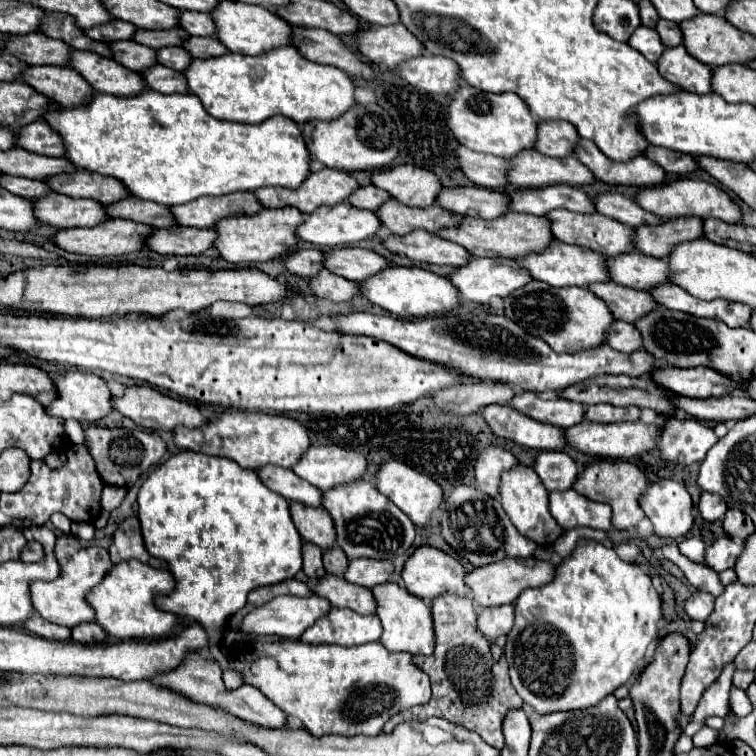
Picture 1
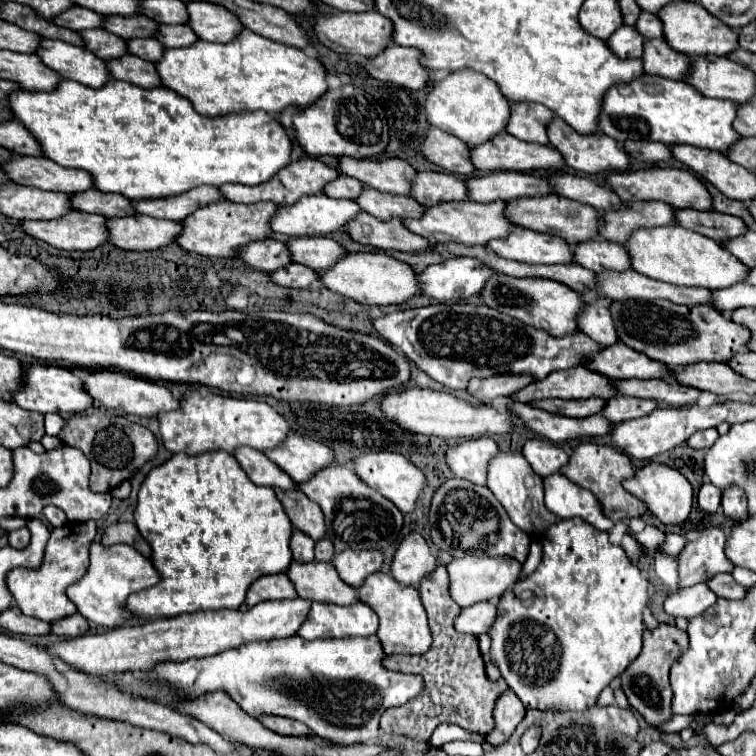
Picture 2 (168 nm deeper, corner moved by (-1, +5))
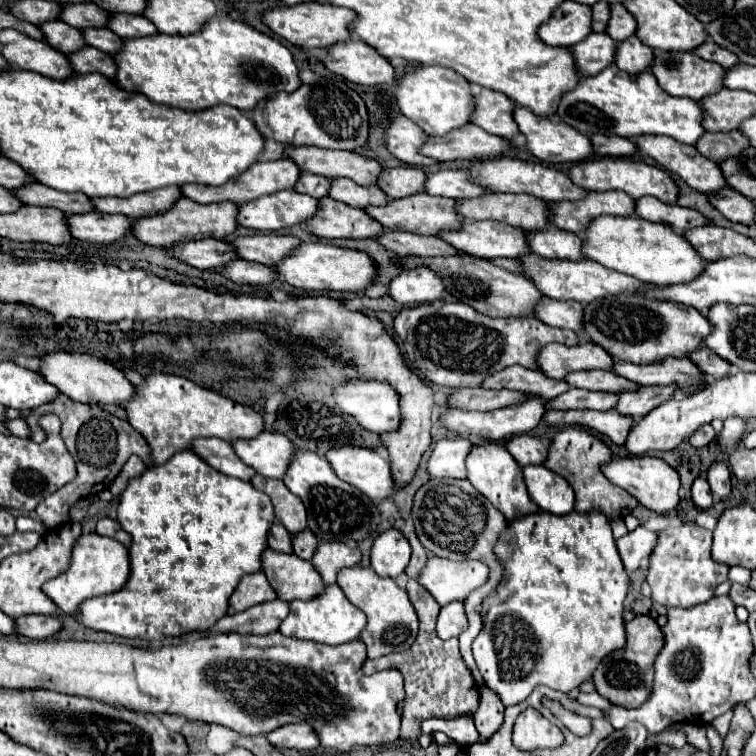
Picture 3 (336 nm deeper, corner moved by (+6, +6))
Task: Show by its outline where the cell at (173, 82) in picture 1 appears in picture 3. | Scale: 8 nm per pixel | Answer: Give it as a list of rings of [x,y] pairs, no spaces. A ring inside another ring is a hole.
[[[85,46],[81,52],[73,52],[69,54],[71,66],[77,74],[91,74],[91,72],[99,72],[107,78],[117,76],[117,64],[113,60],[111,54],[101,52],[93,46]]]

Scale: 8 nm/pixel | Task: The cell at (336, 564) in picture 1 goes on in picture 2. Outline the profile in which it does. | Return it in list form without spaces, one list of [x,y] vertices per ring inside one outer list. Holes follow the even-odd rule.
[[[326,537],[320,539],[314,547],[314,559],[316,561],[330,561],[332,555],[334,555],[334,545]]]

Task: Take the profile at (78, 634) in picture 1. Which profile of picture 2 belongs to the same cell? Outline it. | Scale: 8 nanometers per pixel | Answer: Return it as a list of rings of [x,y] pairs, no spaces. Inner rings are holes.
[[[80,613],[50,623],[50,633],[58,637],[80,637],[86,631],[88,631],[88,621]]]

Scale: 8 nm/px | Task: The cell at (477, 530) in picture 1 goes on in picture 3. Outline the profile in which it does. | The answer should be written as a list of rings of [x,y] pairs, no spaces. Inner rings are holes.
[[[431,478],[427,484],[423,484],[413,500],[413,510],[411,510],[413,522],[415,522],[415,532],[417,538],[421,540],[421,544],[435,556],[441,558],[451,558],[451,560],[463,560],[463,558],[475,558],[481,560],[485,564],[489,564],[491,574],[489,574],[489,582],[485,586],[481,586],[477,592],[471,592],[471,596],[467,596],[465,606],[467,606],[467,616],[469,616],[469,628],[465,632],[461,632],[459,642],[461,642],[461,656],[465,660],[465,664],[469,666],[469,670],[475,676],[475,682],[479,686],[483,686],[483,678],[475,668],[475,660],[471,654],[471,644],[477,638],[477,634],[483,628],[483,620],[481,614],[475,610],[483,598],[497,588],[497,584],[501,584],[503,576],[505,576],[505,566],[503,562],[495,556],[493,548],[501,536],[503,530],[507,530],[507,520],[505,516],[483,496],[479,494],[469,480],[453,480],[453,478]]]

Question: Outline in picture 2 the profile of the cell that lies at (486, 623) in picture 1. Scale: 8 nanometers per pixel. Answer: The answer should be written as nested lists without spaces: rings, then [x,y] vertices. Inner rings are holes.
[[[484,601],[484,603],[464,607],[454,621],[454,629],[458,633],[482,635],[490,631],[494,621],[496,621],[496,605],[490,601]]]

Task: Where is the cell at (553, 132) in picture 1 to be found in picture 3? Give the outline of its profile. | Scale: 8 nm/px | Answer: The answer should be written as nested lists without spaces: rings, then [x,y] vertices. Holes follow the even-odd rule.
[[[483,90],[477,96],[477,112],[473,114],[473,124],[481,126],[489,134],[513,138],[519,134],[513,112],[515,102],[509,96],[495,90]]]

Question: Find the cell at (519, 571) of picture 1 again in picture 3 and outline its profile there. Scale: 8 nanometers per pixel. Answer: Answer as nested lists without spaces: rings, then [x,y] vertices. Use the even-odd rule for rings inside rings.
[[[429,558],[419,582],[445,606],[455,600],[465,600],[473,590],[489,580],[489,566],[479,560],[449,560]]]

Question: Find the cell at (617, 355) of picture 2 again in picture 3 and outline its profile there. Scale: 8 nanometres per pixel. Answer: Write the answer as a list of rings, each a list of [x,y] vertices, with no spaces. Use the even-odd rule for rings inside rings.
[[[587,342],[577,346],[547,344],[541,350],[541,370],[549,378],[563,380],[569,372],[577,370],[613,370],[613,356],[599,344]]]

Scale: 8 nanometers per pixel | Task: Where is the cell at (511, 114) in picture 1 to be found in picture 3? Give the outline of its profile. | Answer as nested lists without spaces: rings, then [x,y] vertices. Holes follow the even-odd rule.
[[[421,66],[415,72],[405,74],[397,82],[395,98],[401,112],[415,124],[421,124],[429,136],[445,136],[451,130],[469,124],[475,112],[475,96],[471,92],[469,80],[445,66]]]

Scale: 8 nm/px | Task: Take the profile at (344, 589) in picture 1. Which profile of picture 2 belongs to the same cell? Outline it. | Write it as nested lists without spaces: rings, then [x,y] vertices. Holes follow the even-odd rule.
[[[292,561],[290,567],[286,569],[286,575],[294,583],[294,589],[300,599],[336,603],[336,605],[352,605],[358,601],[356,589],[340,581],[332,563]]]

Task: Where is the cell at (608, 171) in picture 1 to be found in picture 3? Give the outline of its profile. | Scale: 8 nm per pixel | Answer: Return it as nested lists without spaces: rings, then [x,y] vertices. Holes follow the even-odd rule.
[[[521,106],[515,108],[515,122],[519,124],[519,130],[527,136],[527,146],[529,146],[531,154],[535,158],[539,158],[541,162],[577,164],[577,162],[583,162],[583,160],[591,158],[591,154],[593,154],[591,140],[585,134],[571,128],[569,124],[565,124],[565,122],[541,118],[541,116],[529,112],[529,108],[521,108]]]

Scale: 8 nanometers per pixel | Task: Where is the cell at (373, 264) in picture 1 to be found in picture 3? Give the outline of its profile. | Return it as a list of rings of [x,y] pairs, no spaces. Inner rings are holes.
[[[255,234],[245,238],[235,238],[233,246],[239,256],[245,260],[255,260],[267,266],[277,266],[293,250],[297,250],[301,240],[297,236],[279,236],[279,234]]]

